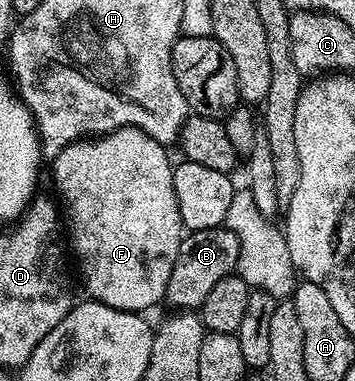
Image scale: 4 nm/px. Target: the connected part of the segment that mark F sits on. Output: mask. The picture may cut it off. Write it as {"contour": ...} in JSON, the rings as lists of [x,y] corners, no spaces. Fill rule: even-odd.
{"contour":[[[117,128],[114,132],[94,135],[92,138],[80,138],[66,145],[58,156],[52,157],[53,164],[53,184],[57,187],[57,192],[61,195],[60,203],[63,205],[63,216],[67,221],[67,236],[73,239],[71,252],[77,255],[77,260],[81,263],[81,276],[85,279],[85,288],[90,297],[101,304],[111,306],[120,312],[135,312],[138,314],[148,313],[148,308],[159,305],[165,298],[165,287],[167,278],[171,278],[171,270],[175,266],[175,258],[179,254],[179,246],[183,239],[183,225],[179,214],[179,202],[175,202],[175,186],[173,185],[174,161],[169,161],[166,145],[161,144],[155,138],[148,136],[143,130],[138,128]]]}

